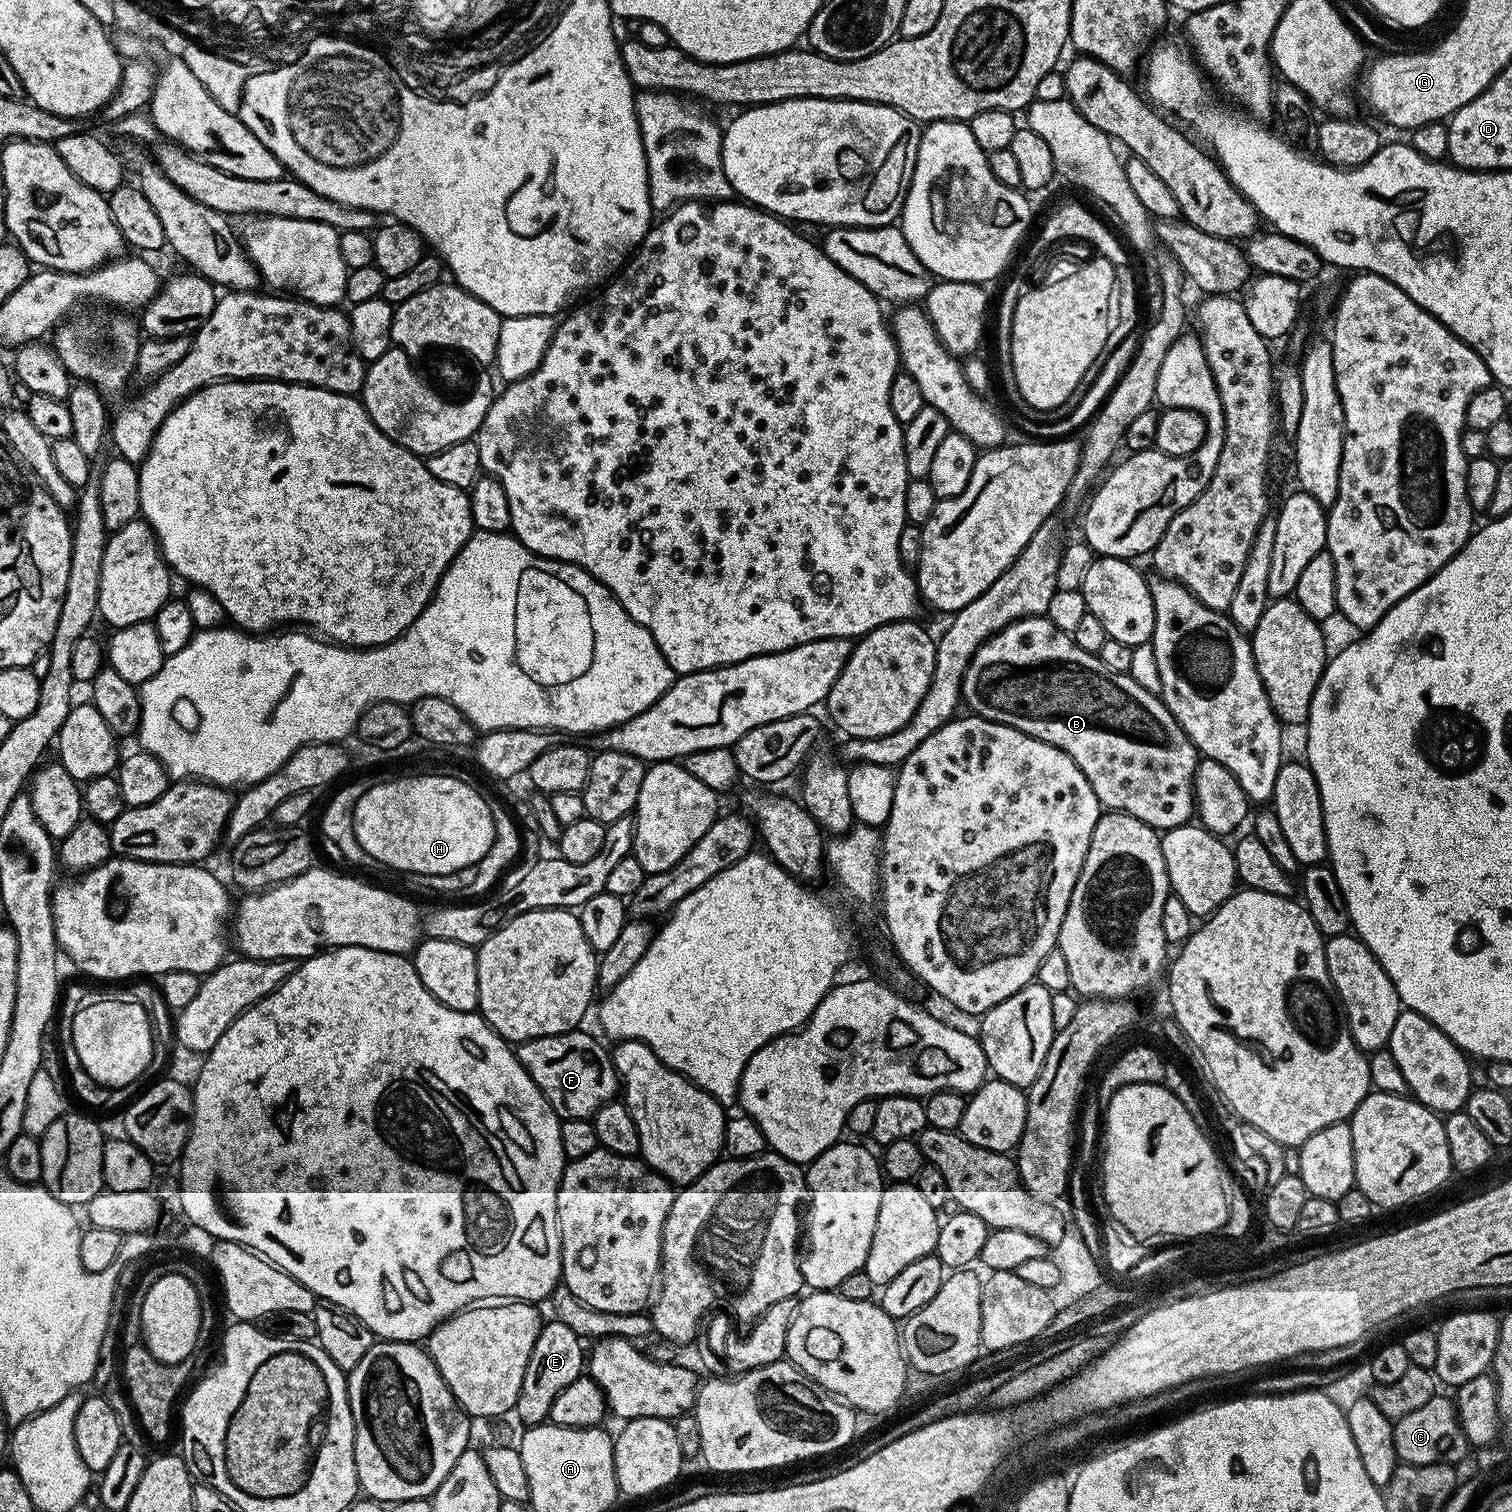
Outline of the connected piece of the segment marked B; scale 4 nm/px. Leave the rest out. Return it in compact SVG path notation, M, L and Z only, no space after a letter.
M1047 615L1028 616L1025 620L1016 620L1010 626L1006 626L996 636L990 637L974 654L974 658L966 670L962 693L963 703L965 705L969 704L972 707L969 709L984 720L993 720L999 724L1017 728L1042 742L1046 742L1050 746L1060 748L1075 762L1078 770L1082 770L1082 774L1086 774L1086 782L1090 782L1098 802L1105 809L1130 814L1157 830L1177 828L1189 823L1193 819L1196 810L1196 795L1194 794L1192 783L1196 773L1198 753L1194 742L1190 742L1186 730L1182 730L1182 726L1174 718L1174 714L1170 714L1170 710L1157 693L1138 686L1138 682L1134 682L1134 678L1130 674L1114 674L1114 670L1106 670L1106 666L1102 663L1097 653L1082 650L1082 646L1075 644L1067 631L1059 632L1056 629L1055 622L1048 619Z

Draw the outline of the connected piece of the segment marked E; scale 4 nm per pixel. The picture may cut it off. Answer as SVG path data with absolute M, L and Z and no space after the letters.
M552 1320L541 1327L538 1342L530 1350L530 1362L526 1362L526 1374L522 1374L522 1390L516 1399L514 1416L524 1426L545 1423L552 1415L554 1398L586 1372L586 1348L580 1345L580 1336L564 1320Z

